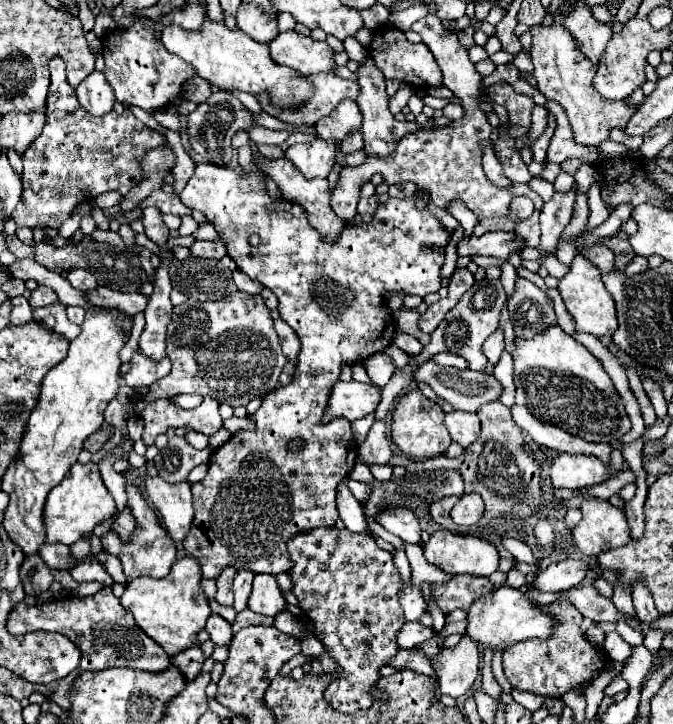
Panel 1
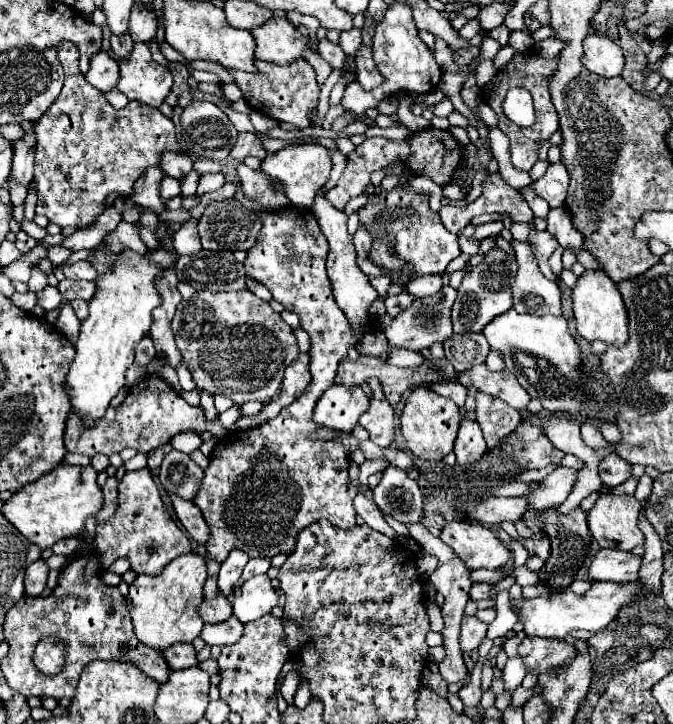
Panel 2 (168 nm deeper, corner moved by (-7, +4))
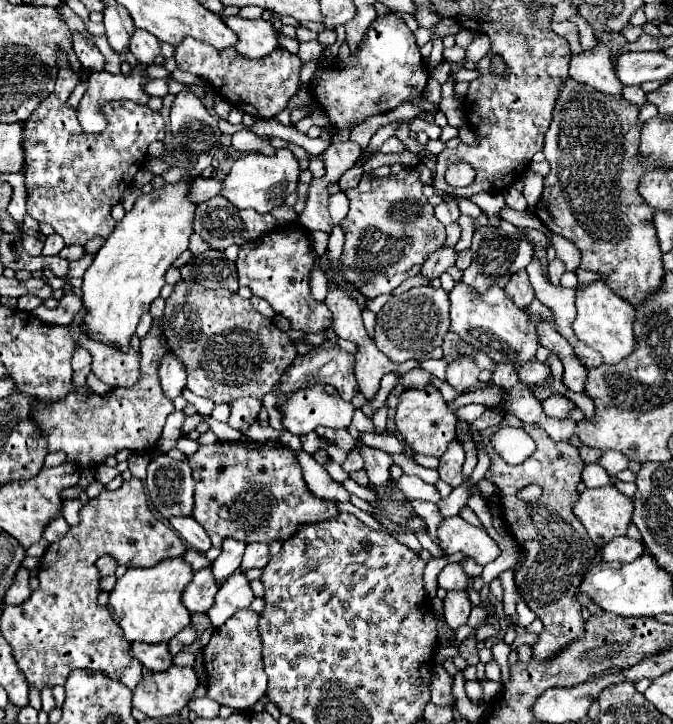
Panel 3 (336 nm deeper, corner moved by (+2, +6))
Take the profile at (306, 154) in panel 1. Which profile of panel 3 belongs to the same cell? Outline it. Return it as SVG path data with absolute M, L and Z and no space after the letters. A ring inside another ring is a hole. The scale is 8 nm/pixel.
M278 148L272 156L254 152L240 156L230 174L224 180L224 190L220 196L228 198L238 208L252 208L256 212L270 212L272 208L280 206L288 194L296 192L300 176L300 162L288 148Z

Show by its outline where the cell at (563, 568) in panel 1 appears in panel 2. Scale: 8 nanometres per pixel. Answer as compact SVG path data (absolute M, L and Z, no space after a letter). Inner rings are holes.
M600 549L589 568L591 580L633 582L641 568L641 556L615 549Z

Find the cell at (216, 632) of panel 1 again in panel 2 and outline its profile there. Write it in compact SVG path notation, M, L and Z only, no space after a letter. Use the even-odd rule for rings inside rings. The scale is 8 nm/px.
M219 592L215 598L203 600L197 612L203 618L203 622L209 622L209 624L225 622L231 616L231 600L223 592Z

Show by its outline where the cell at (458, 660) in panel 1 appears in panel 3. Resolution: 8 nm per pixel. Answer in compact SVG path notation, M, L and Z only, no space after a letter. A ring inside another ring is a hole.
M450 590L448 596L444 598L444 618L446 618L448 626L452 630L458 630L460 626L464 626L468 622L470 608L472 608L472 604L470 604L466 592Z

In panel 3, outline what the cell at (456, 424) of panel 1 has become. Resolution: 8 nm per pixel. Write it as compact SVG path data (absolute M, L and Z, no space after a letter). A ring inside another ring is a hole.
M452 440L448 450L444 452L444 456L440 458L440 478L444 482L448 482L452 488L462 484L462 464L464 464L466 452L464 446L460 444L460 440Z

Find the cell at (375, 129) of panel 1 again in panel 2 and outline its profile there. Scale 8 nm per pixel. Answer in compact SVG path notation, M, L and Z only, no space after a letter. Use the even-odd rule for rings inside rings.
M365 12L365 26L363 26L363 40L361 40L361 48L355 56L355 62L357 62L357 82L365 88L365 90L371 90L371 88L377 88L383 80L383 76L379 74L379 70L375 68L375 62L373 62L373 50L371 50L371 38L373 38L373 32L375 32L375 26L377 22Z

